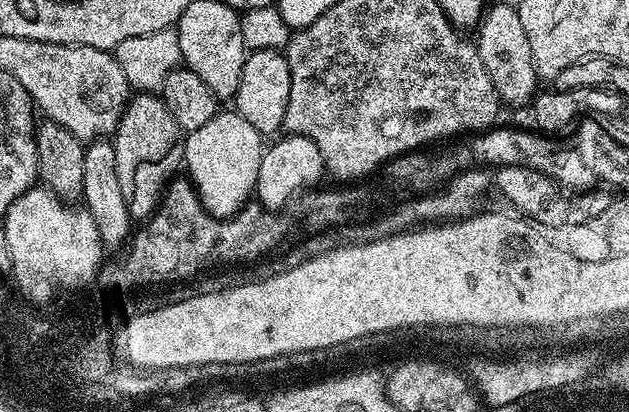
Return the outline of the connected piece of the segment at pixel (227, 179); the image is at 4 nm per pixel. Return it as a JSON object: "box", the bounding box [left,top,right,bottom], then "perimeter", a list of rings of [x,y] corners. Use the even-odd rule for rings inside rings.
{"box":[184,109,266,219],"perimeter":[[[234,109],[221,110],[202,129],[187,132],[184,162],[187,178],[200,195],[205,209],[218,219],[228,219],[253,198],[258,181],[258,165],[266,150],[265,140]]]}

